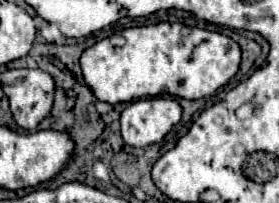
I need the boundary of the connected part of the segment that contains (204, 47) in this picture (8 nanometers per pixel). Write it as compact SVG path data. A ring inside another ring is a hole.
M171 22L127 28L123 46L113 46L109 38L103 38L81 54L85 84L91 88L97 100L109 104L159 94L189 100L203 98L225 86L237 74L239 62L241 50L229 36L199 28L183 34L183 26Z

